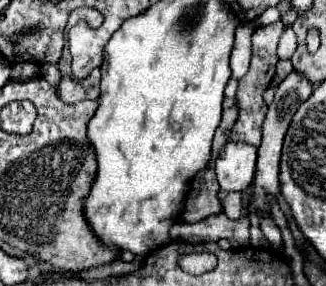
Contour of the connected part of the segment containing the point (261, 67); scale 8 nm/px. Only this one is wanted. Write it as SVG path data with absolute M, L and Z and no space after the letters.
M276 21L272 25L258 27L256 33L252 35L252 63L250 63L250 71L240 79L240 85L238 85L236 103L240 107L240 115L238 115L238 121L236 121L236 125L234 125L232 133L230 133L230 141L250 143L254 147L258 147L260 141L262 141L262 123L264 123L264 117L266 117L266 111L268 111L268 107L262 101L262 93L270 85L270 81L274 77L274 67L278 63L276 45L278 45L278 39L280 39L282 31L284 31L282 21Z

